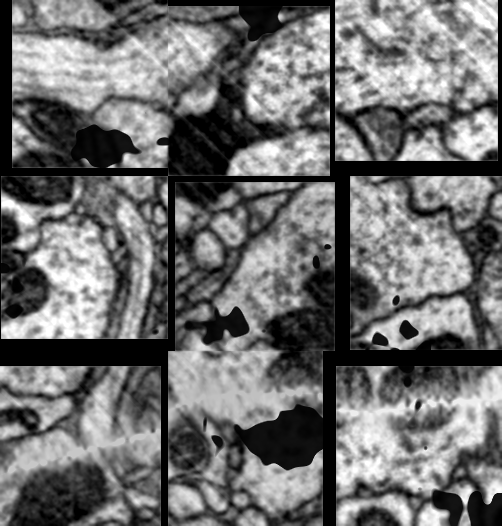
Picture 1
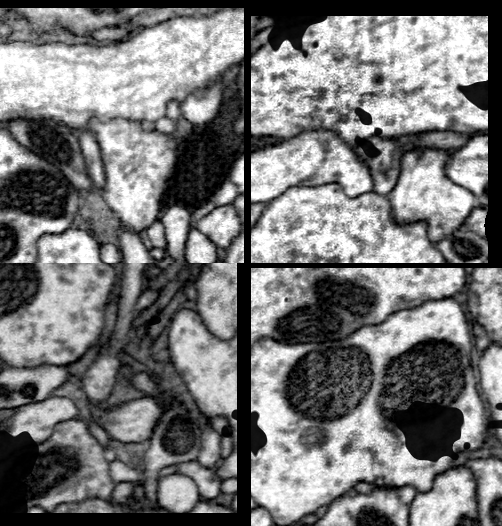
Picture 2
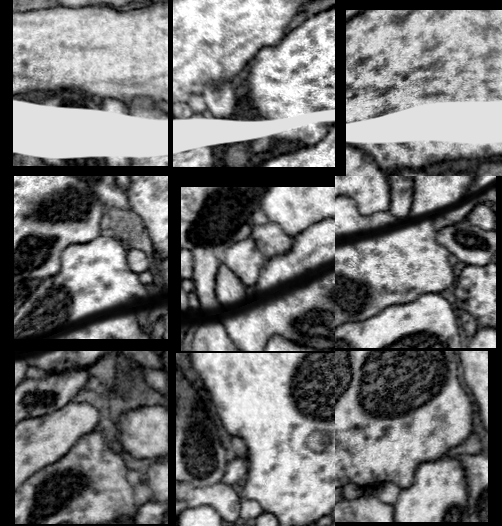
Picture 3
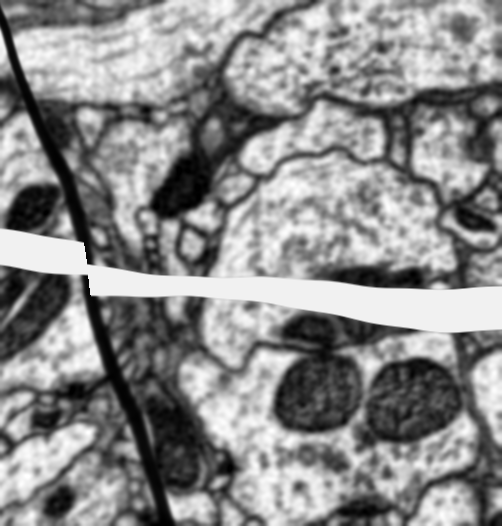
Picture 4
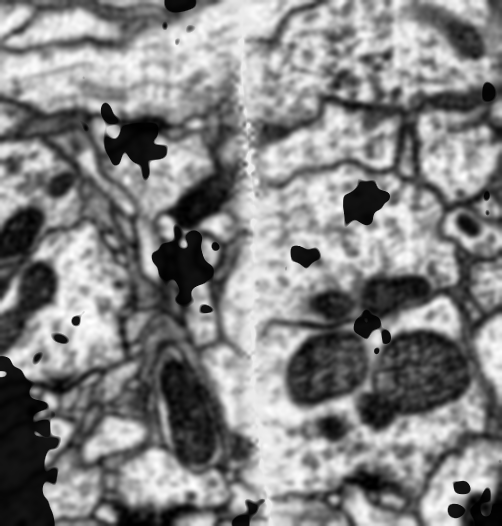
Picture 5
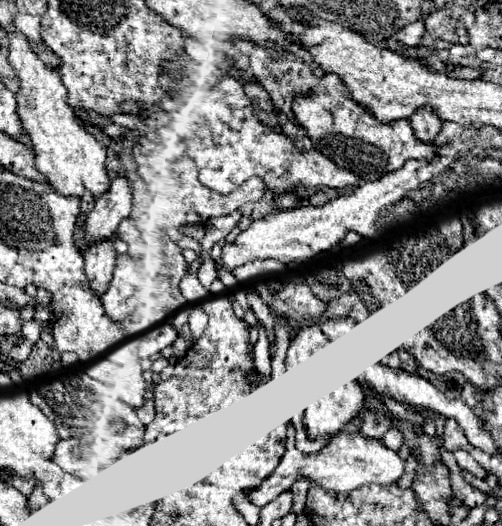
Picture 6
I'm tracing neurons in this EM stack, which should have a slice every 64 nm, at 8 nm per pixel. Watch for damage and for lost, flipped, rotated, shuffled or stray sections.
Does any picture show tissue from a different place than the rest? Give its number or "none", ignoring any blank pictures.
6

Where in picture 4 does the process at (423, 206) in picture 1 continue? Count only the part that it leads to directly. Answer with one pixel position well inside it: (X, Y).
(441, 136)

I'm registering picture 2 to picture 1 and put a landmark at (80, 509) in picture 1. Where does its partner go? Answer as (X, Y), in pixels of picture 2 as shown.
(67, 483)

